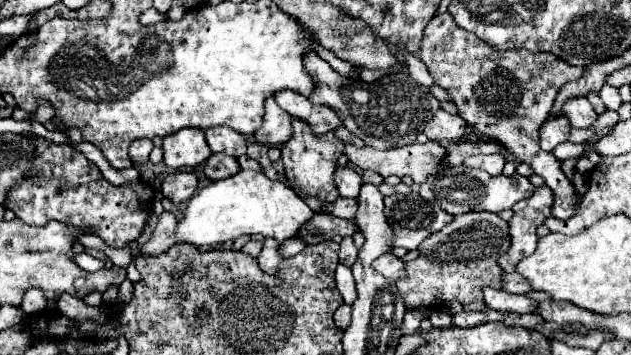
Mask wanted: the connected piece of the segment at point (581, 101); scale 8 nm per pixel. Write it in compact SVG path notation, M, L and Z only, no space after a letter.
M576 97L576 101L568 101L564 107L564 115L570 119L572 127L580 127L580 129L592 127L594 121L598 119L594 107L584 97Z

